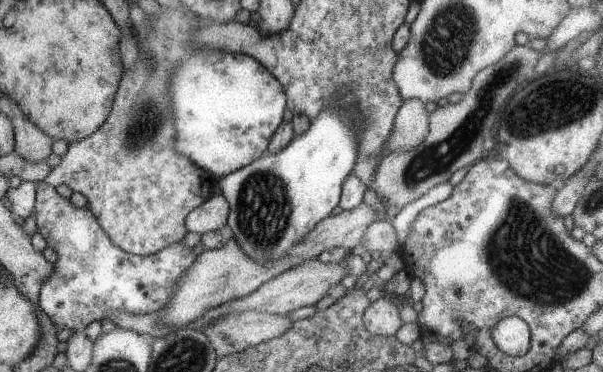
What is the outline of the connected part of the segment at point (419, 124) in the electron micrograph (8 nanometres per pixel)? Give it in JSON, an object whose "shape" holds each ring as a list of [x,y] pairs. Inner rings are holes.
{"shape":[[[417,99],[404,100],[393,121],[392,134],[385,153],[397,153],[401,150],[411,150],[424,141],[428,133],[428,113],[424,102]]]}

